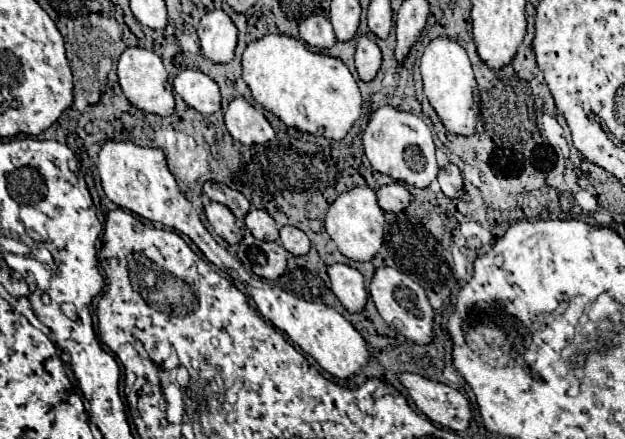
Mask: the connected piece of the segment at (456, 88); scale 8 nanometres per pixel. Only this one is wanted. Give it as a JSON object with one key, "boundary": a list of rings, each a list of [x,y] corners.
{"boundary":[[[438,37],[428,43],[422,61],[420,61],[420,71],[424,79],[424,93],[434,107],[438,119],[444,123],[446,131],[452,135],[462,135],[470,137],[476,133],[476,119],[478,119],[478,105],[474,103],[474,89],[476,89],[476,79],[472,73],[470,59],[466,51],[452,39],[448,37]]]}

